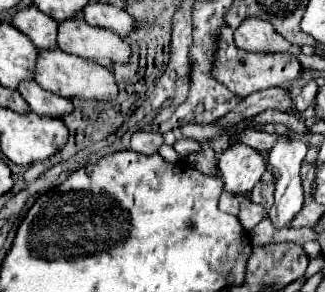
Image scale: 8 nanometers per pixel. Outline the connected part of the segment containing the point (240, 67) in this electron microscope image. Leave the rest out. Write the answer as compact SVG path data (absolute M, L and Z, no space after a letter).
M231 27L221 29L219 41L217 41L217 61L215 61L213 75L231 93L235 93L239 97L247 97L249 93L263 91L273 85L277 87L285 81L293 81L299 77L299 73L301 73L301 63L295 55L291 55L291 53L267 53L267 55L265 53L247 53L247 51L235 47Z

